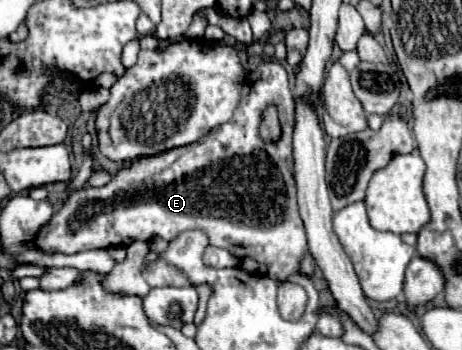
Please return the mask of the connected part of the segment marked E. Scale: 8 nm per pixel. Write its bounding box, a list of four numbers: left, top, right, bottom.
[35,62,307,320]

